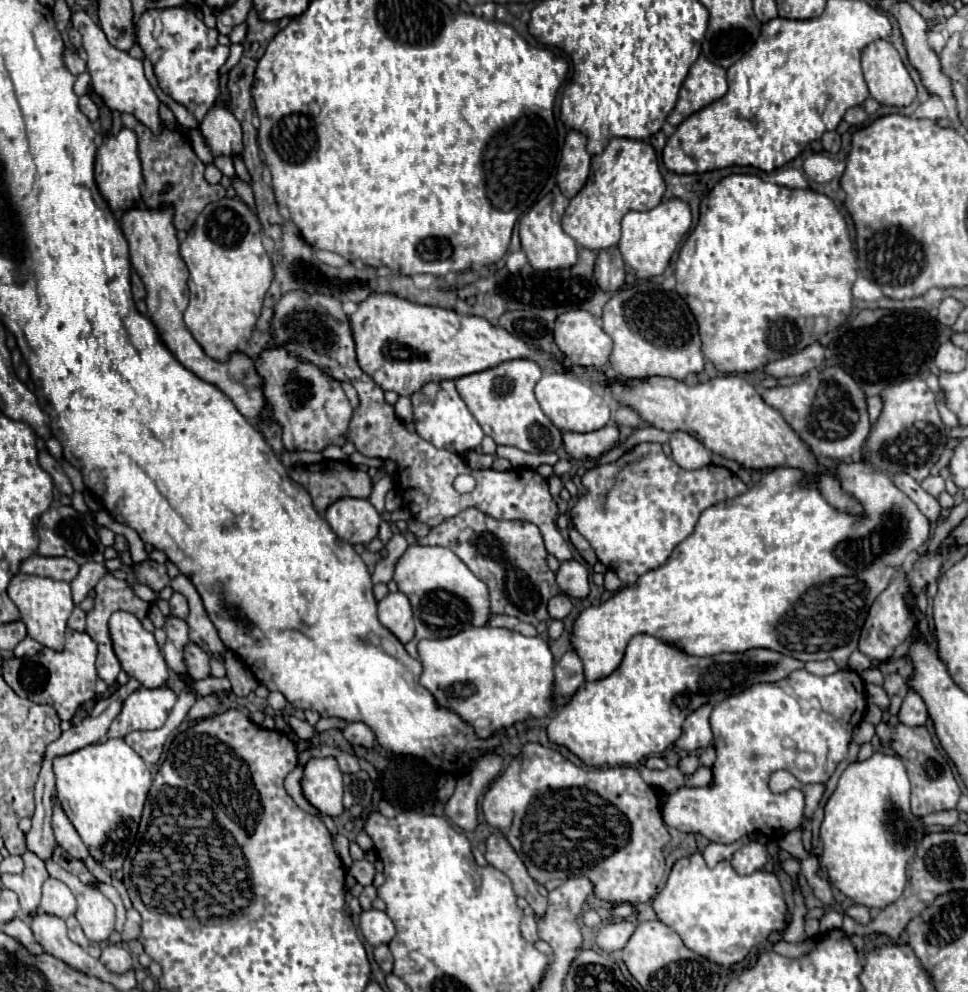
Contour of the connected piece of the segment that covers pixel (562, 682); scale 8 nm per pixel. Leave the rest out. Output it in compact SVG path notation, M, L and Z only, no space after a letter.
M568 650L556 664L556 702L564 704L584 684L582 660L574 650Z

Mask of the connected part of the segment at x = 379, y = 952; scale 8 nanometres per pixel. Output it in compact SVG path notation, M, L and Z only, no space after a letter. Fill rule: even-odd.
M386 944L374 948L374 958L376 958L376 962L378 962L378 966L382 968L384 974L390 974L392 972L392 962L394 960L392 960L392 954L390 954L390 950L388 950Z

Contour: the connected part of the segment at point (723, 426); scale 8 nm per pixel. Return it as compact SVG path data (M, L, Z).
M664 376L616 378L606 386L606 392L610 392L622 406L638 412L644 422L664 432L688 432L714 454L736 460L744 468L762 470L776 466L802 466L808 474L820 474L822 478L816 486L834 508L852 514L862 514L860 504L846 496L840 488L840 482L816 462L816 456L786 424L782 414L768 406L760 398L756 388L742 376L718 376L696 386L688 386L680 380Z

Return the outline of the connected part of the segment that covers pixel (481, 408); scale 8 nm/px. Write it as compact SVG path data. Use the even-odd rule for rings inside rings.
M510 360L508 364L500 364L500 368L490 368L488 372L478 372L476 376L464 376L456 380L456 388L468 410L482 426L484 434L496 444L516 446L534 454L558 452L562 446L562 432L546 418L534 398L534 386L540 376L542 370L536 362Z

